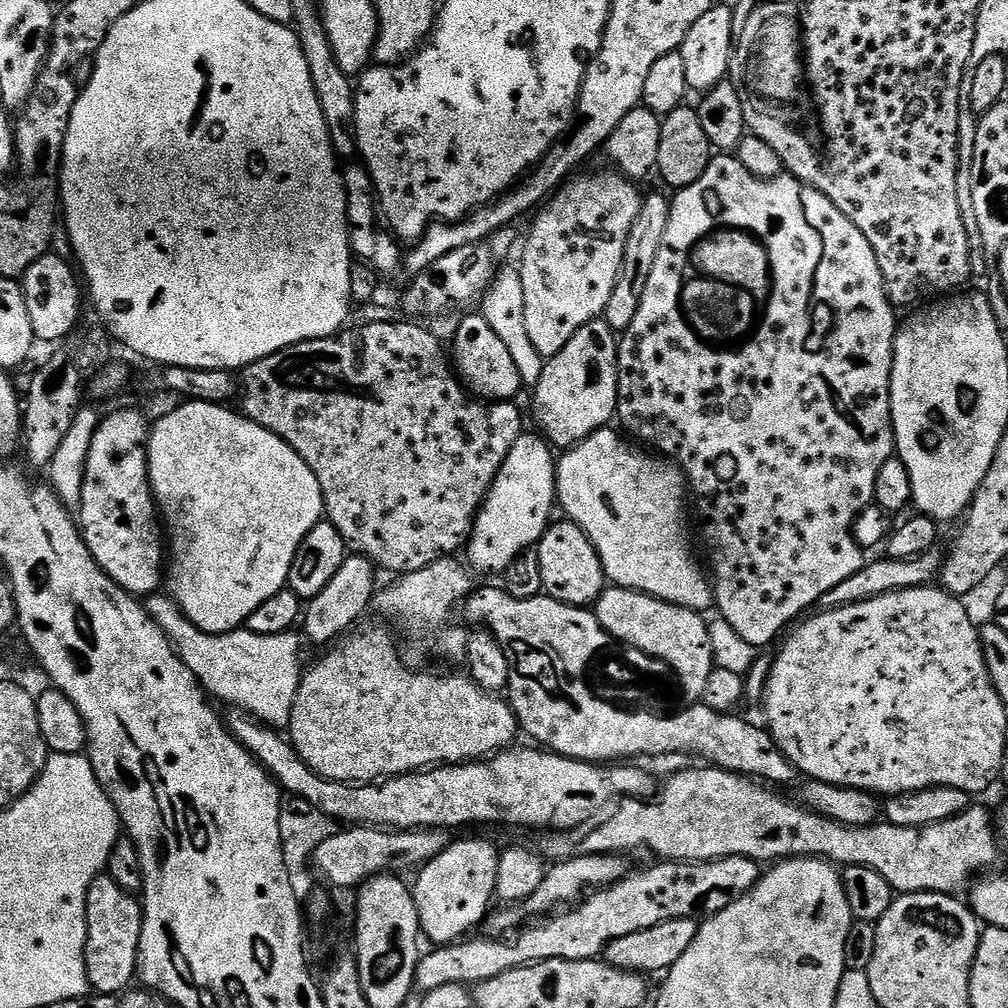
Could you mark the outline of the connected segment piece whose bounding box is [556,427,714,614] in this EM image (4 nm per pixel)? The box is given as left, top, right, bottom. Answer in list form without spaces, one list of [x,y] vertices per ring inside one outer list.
[[[607,427],[591,432],[585,440],[559,457],[556,465],[556,494],[559,507],[564,507],[563,515],[590,538],[600,556],[605,577],[615,587],[645,592],[656,600],[665,600],[701,614],[707,613],[707,608],[713,607],[714,593],[705,569],[704,572],[700,569],[688,545],[684,499],[689,499],[690,489],[688,481],[684,479],[684,471],[679,464],[667,458],[657,458],[647,451],[635,452],[628,448],[629,441],[619,431],[612,431],[611,427]]]

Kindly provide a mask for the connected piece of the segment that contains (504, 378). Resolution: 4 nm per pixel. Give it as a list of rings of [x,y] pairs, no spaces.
[[[483,314],[468,316],[457,326],[456,333],[452,336],[452,348],[450,344],[450,356],[459,379],[479,399],[485,402],[512,402],[517,399],[515,396],[522,389],[520,371],[506,342],[494,334],[494,326],[486,322]]]

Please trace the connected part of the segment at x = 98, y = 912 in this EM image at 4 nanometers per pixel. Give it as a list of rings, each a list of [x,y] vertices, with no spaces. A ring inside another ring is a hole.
[[[101,874],[88,888],[86,922],[88,937],[84,961],[89,985],[100,994],[123,993],[129,987],[127,984],[131,982],[132,976],[134,980],[137,975],[140,962],[140,935],[144,925],[141,901],[133,893],[122,890],[122,886],[118,886],[118,882],[108,875]]]

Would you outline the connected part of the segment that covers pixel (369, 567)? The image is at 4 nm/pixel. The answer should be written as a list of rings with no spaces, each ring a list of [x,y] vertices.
[[[345,555],[342,566],[338,566],[338,574],[334,574],[334,578],[330,578],[330,582],[326,582],[326,590],[322,590],[322,594],[307,601],[302,612],[302,628],[304,624],[305,632],[303,635],[305,637],[308,635],[316,644],[322,643],[323,640],[337,639],[336,641],[339,641],[349,631],[347,628],[351,624],[359,625],[364,611],[373,607],[374,597],[378,591],[376,575],[378,575],[376,565],[365,556]]]

